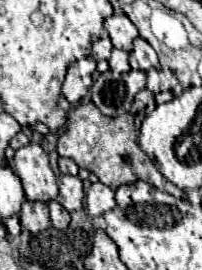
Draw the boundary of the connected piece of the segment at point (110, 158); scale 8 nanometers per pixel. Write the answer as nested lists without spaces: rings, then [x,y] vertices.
[[[91,101],[87,105],[71,107],[67,131],[61,133],[59,137],[57,153],[61,157],[73,159],[79,167],[95,173],[97,179],[111,189],[117,189],[121,185],[129,185],[141,179],[141,181],[147,181],[149,185],[155,185],[161,191],[171,193],[173,197],[183,197],[184,191],[181,191],[177,185],[173,185],[171,181],[167,181],[165,177],[161,177],[159,169],[153,165],[153,161],[149,161],[149,157],[137,145],[137,131],[135,131],[131,113],[123,113],[119,117],[107,117]]]

